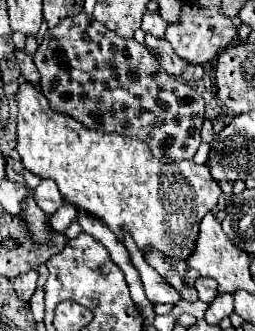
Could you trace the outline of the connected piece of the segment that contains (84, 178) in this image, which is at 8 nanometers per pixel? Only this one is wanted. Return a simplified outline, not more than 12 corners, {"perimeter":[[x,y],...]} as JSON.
{"perimeter":[[21,81],[17,151],[117,239],[191,255],[207,165],[97,133]]}

